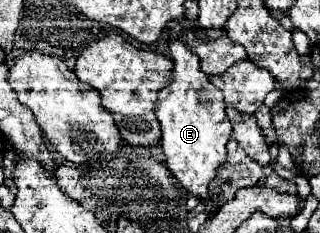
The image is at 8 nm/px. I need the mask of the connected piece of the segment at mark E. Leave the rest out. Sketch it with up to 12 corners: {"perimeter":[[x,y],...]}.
{"perimeter":[[181,41],[161,89],[167,167],[205,203],[227,159],[221,91]]}

